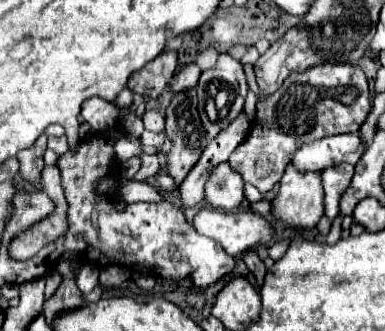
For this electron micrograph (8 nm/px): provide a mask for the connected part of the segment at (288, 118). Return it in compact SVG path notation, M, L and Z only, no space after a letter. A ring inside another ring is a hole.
M323 64L303 74L291 74L277 92L263 98L257 96L257 116L251 132L231 154L229 164L243 176L245 182L265 194L275 188L291 160L291 154L301 144L333 134L357 132L369 110L369 86L359 66Z

